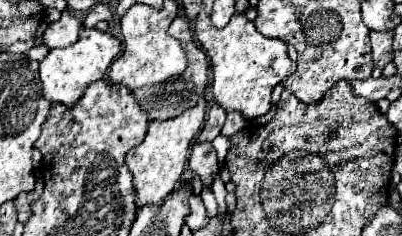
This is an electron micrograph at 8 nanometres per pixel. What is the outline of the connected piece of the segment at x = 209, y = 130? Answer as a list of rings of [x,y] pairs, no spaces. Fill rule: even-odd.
[[[218,105],[210,107],[206,123],[204,123],[204,127],[202,127],[200,135],[198,135],[198,141],[214,141],[220,135],[224,119],[226,119],[226,111],[222,107],[218,107]]]

